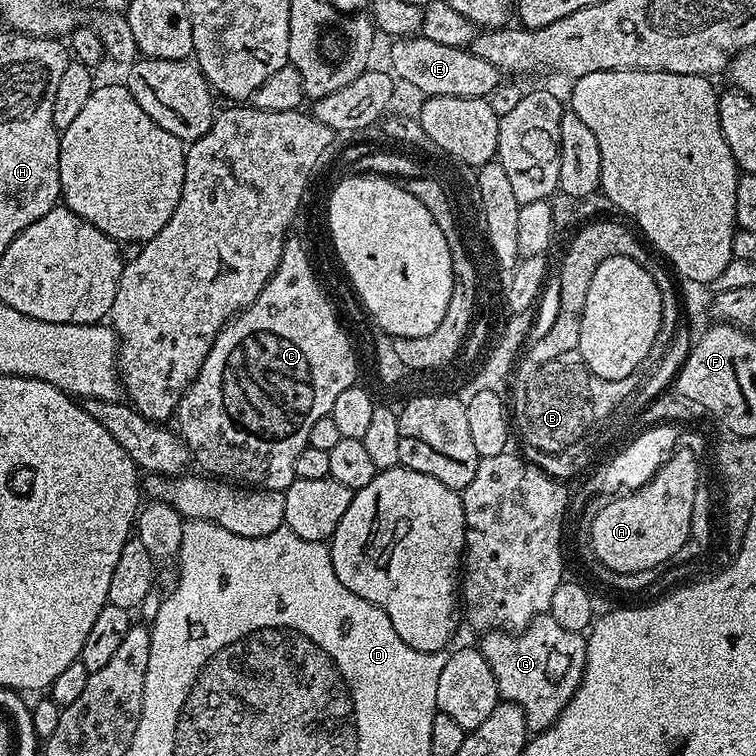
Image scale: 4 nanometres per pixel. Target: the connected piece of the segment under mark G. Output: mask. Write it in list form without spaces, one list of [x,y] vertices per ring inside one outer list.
[[[550,614],[535,616],[515,634],[508,630],[488,630],[483,635],[478,647],[486,662],[490,662],[490,670],[494,670],[501,701],[517,704],[526,718],[529,733],[546,731],[582,682],[587,639],[581,633],[558,626]]]

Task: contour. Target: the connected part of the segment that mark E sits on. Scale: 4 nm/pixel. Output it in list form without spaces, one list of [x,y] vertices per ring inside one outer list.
[[[423,34],[400,38],[392,48],[392,67],[397,81],[405,80],[412,88],[429,96],[453,96],[454,98],[488,98],[502,84],[502,73],[490,62],[478,58],[468,48],[441,46],[430,42]]]

